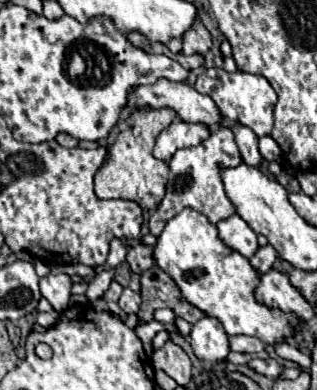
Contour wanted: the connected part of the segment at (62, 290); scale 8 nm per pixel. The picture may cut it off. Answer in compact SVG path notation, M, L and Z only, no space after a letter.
M50 273L40 279L40 291L42 297L46 297L56 311L64 311L72 295L72 279L66 273Z

